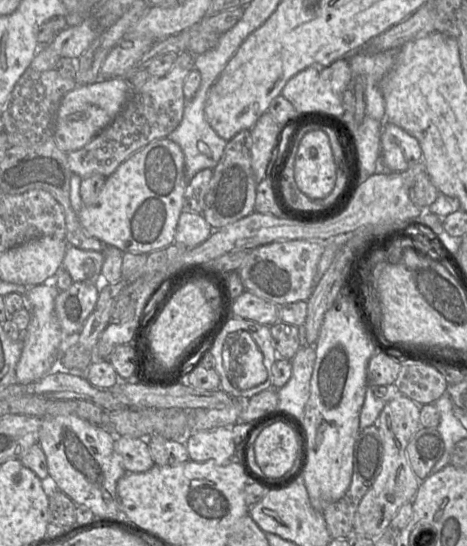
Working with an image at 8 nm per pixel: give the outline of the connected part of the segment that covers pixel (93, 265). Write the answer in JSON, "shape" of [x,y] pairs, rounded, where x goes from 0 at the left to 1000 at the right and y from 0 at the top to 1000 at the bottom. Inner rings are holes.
{"shape":[[[146,451],[131,489],[150,502],[156,516],[193,515],[214,535],[233,520],[216,502],[221,480],[223,467],[216,460]]]}

